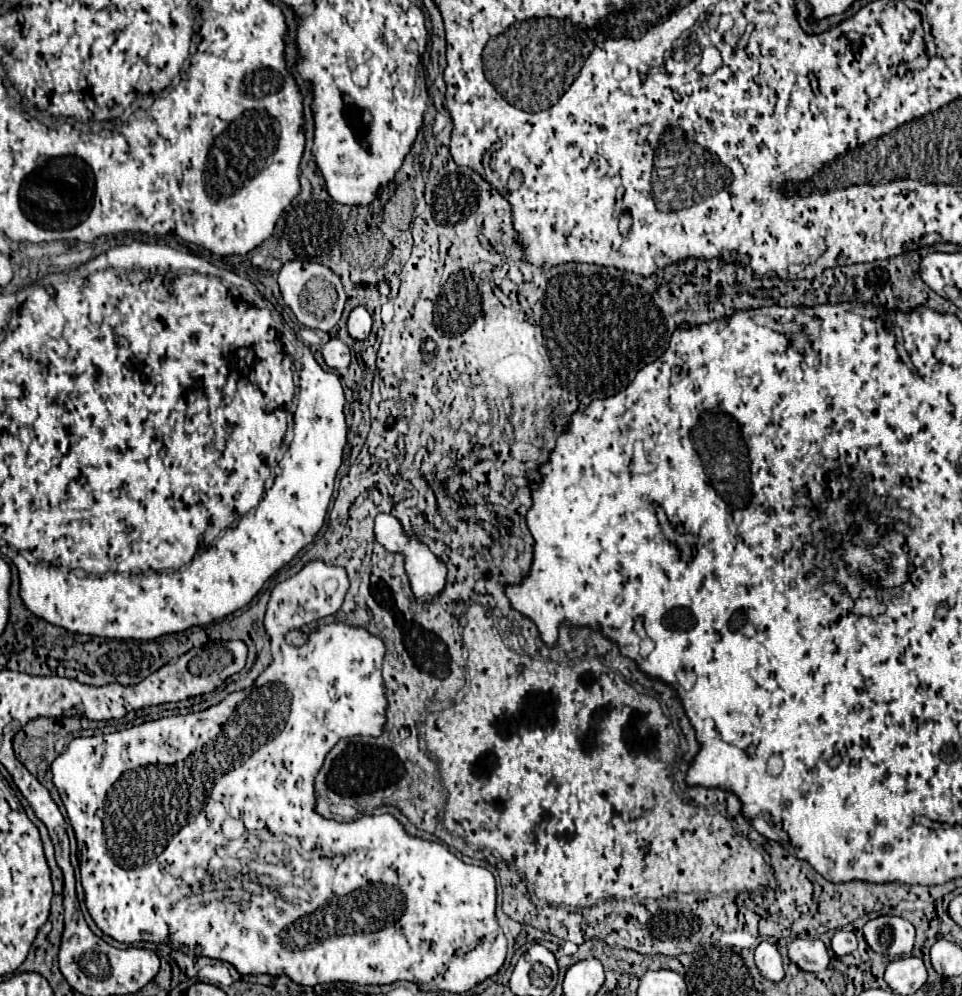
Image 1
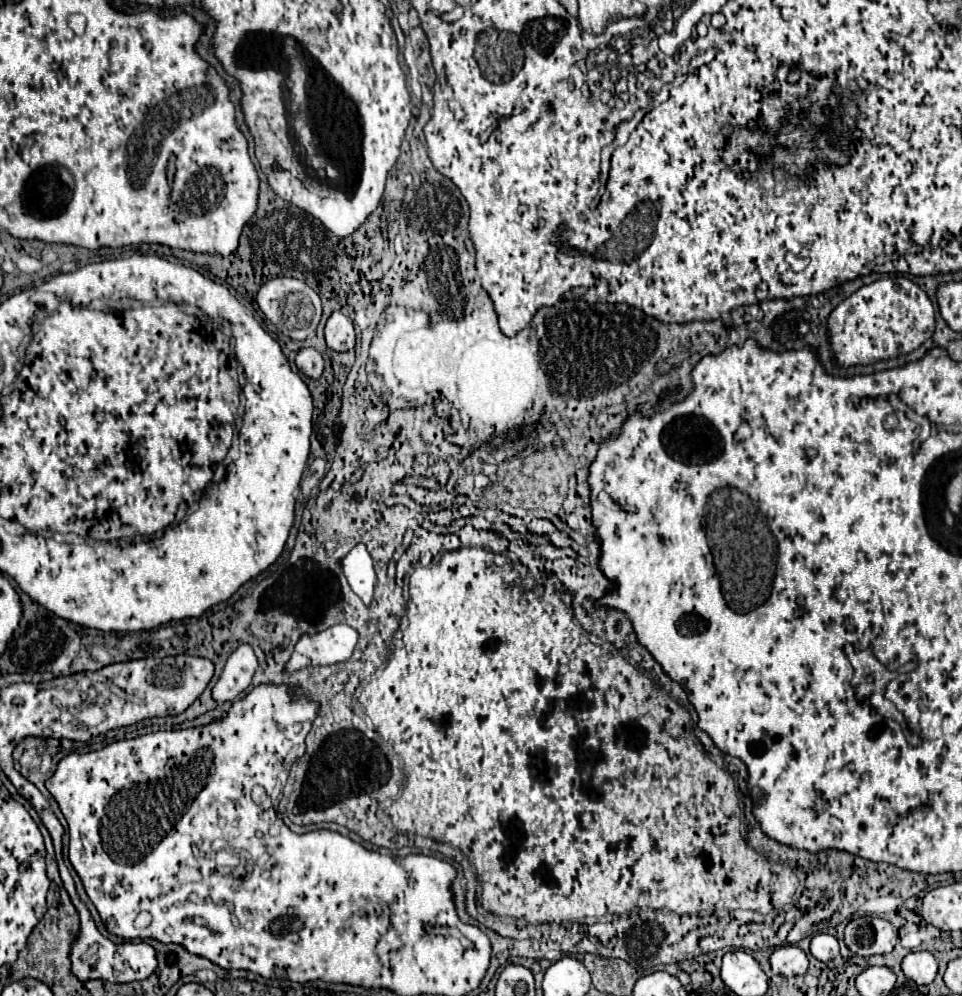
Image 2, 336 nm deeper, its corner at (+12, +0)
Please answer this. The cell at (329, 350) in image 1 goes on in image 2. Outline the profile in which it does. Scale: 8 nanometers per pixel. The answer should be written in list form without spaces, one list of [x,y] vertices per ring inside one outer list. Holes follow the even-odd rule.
[[[303,348],[295,356],[295,366],[309,378],[319,378],[323,374],[323,358],[315,348]]]

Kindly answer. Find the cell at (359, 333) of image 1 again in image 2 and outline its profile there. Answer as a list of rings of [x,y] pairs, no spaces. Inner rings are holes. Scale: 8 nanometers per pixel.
[[[335,310],[325,324],[325,340],[327,346],[335,352],[349,352],[355,346],[355,330],[353,322],[339,310]]]

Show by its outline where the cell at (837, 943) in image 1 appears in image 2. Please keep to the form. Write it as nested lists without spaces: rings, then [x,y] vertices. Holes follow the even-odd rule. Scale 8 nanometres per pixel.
[[[815,934],[811,938],[811,954],[821,962],[833,960],[839,954],[837,938],[833,938],[829,934]]]

